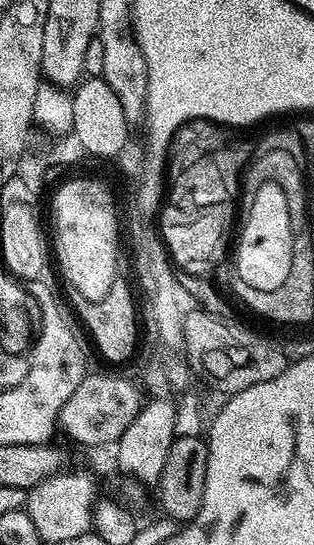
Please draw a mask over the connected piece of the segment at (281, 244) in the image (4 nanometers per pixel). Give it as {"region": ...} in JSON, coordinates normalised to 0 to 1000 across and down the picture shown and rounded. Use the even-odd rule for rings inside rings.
{"region":[[[873,334],[822,341],[796,393],[771,404],[771,413],[777,420],[752,448],[748,505],[774,510],[793,525],[809,525],[809,532],[885,532],[885,525],[911,517],[911,503],[930,499],[924,481],[936,453],[924,385],[911,378],[911,356],[898,356],[898,341]]]}

